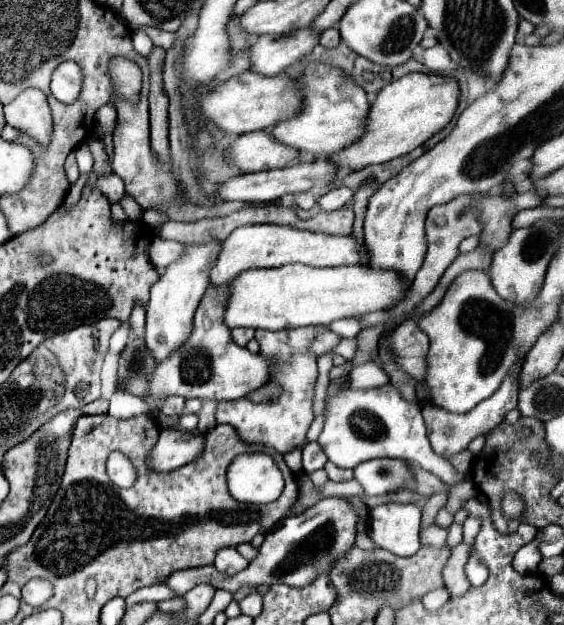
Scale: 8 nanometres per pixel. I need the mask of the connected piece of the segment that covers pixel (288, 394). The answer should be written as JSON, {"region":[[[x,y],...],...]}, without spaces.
{"region":[[[256,330],[256,340],[260,344],[260,354],[270,358],[270,378],[268,384],[276,384],[282,392],[276,400],[268,402],[252,402],[250,398],[234,400],[234,402],[218,402],[216,422],[230,424],[236,428],[238,436],[246,444],[262,444],[270,446],[280,454],[294,450],[294,446],[302,446],[306,442],[306,432],[314,420],[312,416],[312,394],[314,394],[314,352],[306,346],[290,346],[290,332],[268,332]]]}

